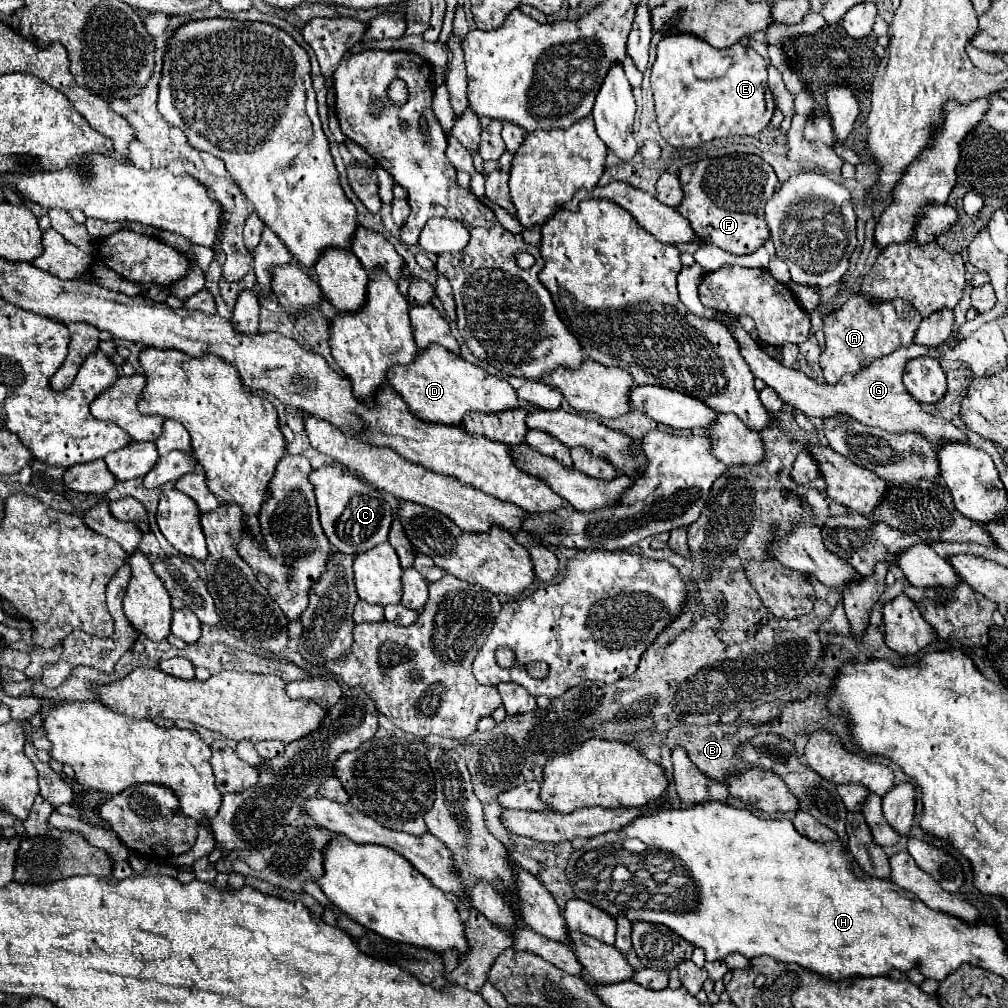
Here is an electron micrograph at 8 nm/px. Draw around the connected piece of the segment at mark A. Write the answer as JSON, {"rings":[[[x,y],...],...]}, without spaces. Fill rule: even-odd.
{"rings":[[[852,296],[842,308],[824,316],[826,350],[820,356],[820,368],[828,384],[838,384],[844,374],[856,374],[870,362],[892,354],[896,348],[914,344],[914,334],[922,316],[914,306],[902,298],[894,298],[884,304],[870,304],[864,296]]]}

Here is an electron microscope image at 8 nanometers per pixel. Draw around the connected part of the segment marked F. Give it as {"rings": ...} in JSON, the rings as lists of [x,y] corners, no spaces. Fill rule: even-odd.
{"rings":[[[730,154],[686,164],[678,172],[684,200],[678,212],[690,222],[694,234],[704,244],[714,244],[730,254],[742,256],[756,252],[768,238],[770,230],[764,218],[764,206],[774,196],[778,178],[770,164],[754,154]]]}

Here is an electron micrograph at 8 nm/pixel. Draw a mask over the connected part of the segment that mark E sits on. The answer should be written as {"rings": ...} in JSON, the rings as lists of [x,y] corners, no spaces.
{"rings":[[[666,36],[658,44],[658,56],[652,64],[652,94],[654,114],[662,138],[674,148],[694,148],[714,138],[728,136],[756,136],[762,132],[774,116],[774,98],[768,88],[766,62],[750,46],[734,44],[718,50],[696,36]]]}

